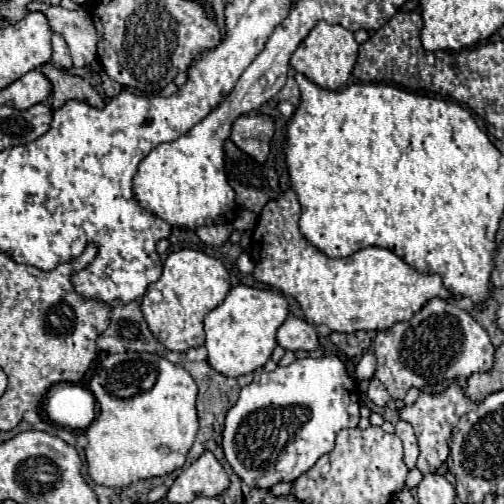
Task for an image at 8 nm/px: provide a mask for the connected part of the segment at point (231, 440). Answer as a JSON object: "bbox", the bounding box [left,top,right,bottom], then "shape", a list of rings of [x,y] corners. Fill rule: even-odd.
{"bbox":[223,355,359,489],"shape":[[[335,355],[325,359],[297,359],[273,373],[261,373],[259,381],[245,385],[237,403],[229,409],[223,429],[225,459],[237,477],[259,489],[279,481],[295,481],[335,445],[337,431],[357,427],[359,391]]]}

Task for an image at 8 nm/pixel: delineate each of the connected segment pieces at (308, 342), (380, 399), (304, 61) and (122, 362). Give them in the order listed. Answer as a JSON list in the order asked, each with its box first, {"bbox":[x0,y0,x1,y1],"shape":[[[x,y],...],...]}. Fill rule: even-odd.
[{"bbox":[277,317,319,351],"shape":[[[289,317],[277,331],[277,343],[287,351],[317,351],[319,337],[315,327],[299,317]]]},{"bbox":[367,377,389,407],"shape":[[[373,377],[373,379],[371,379],[371,383],[369,383],[367,397],[369,397],[369,399],[375,403],[375,405],[379,405],[379,407],[387,405],[387,401],[389,401],[389,393],[387,393],[385,385],[383,385],[381,381],[377,381],[375,377]]]},{"bbox":[291,21,359,91],"shape":[[[319,21],[291,55],[291,67],[297,73],[303,73],[315,85],[335,91],[349,81],[351,69],[357,59],[357,51],[359,51],[359,43],[353,39],[353,31],[341,25],[327,25],[325,21]]]},{"bbox":[85,351,199,487],"shape":[[[127,351],[123,355],[105,357],[95,369],[89,389],[99,403],[99,415],[85,431],[89,441],[85,457],[89,465],[89,475],[97,485],[125,487],[131,481],[161,477],[185,465],[187,453],[193,447],[195,433],[199,429],[195,411],[197,385],[187,369],[151,353]]]}]

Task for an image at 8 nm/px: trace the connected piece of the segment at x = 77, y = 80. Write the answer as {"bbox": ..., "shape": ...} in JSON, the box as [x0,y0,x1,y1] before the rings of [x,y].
{"bbox":[41,63,105,109],"shape":[[[51,63],[43,65],[41,73],[53,85],[53,91],[51,91],[51,107],[53,109],[61,109],[61,105],[65,105],[65,101],[71,101],[71,99],[85,101],[97,109],[101,109],[105,105],[103,99],[99,97],[99,93],[83,77],[61,73],[61,69],[51,67]]]}

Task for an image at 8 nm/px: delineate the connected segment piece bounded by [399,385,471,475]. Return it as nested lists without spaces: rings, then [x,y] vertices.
[[[449,385],[447,389],[443,389],[441,393],[421,393],[419,399],[413,405],[405,405],[399,415],[403,421],[407,421],[419,441],[419,461],[417,461],[417,469],[425,475],[425,473],[435,473],[449,457],[449,437],[453,427],[457,425],[459,417],[465,415],[469,411],[469,399],[463,393],[463,389],[459,385]]]

